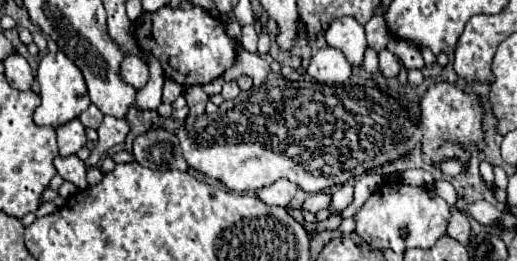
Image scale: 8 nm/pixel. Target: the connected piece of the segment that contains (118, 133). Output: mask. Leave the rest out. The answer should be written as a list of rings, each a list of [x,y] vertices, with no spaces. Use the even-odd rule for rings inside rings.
[[[106,115],[102,125],[98,127],[98,135],[100,135],[98,145],[92,149],[90,157],[86,159],[86,165],[94,167],[110,147],[114,147],[118,143],[124,143],[128,133],[130,133],[130,123],[126,119],[116,119],[116,117]]]

